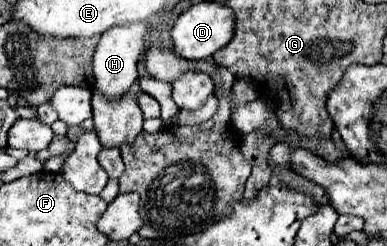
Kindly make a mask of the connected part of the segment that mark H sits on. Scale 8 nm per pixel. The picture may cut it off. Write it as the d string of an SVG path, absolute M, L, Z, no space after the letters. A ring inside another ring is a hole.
M142 20L110 28L108 32L102 34L98 48L94 52L94 78L96 78L94 88L100 94L104 94L110 100L116 100L132 86L132 82L138 80L138 60L146 50L146 34L148 24Z

